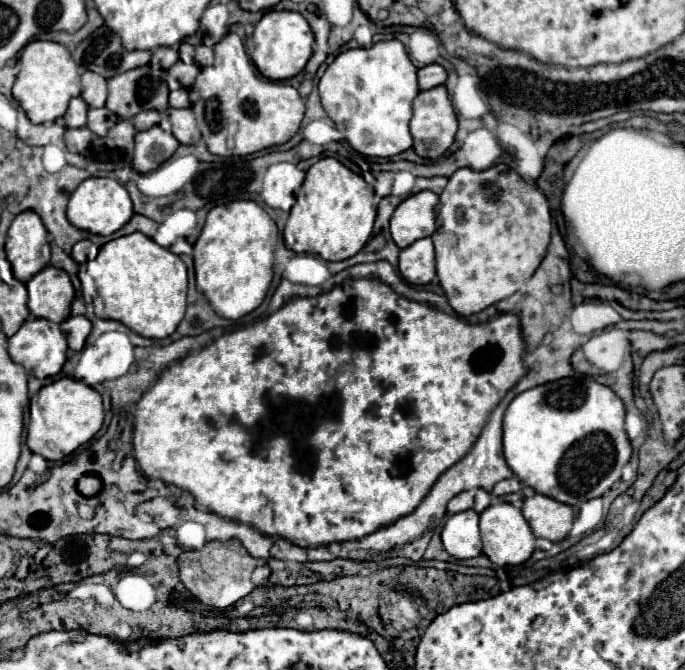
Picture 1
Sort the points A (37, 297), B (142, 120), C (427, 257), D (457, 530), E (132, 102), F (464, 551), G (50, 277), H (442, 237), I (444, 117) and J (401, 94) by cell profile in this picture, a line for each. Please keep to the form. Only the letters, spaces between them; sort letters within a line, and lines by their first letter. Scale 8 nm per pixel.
A G
B
C
D F
E
H
I
J

